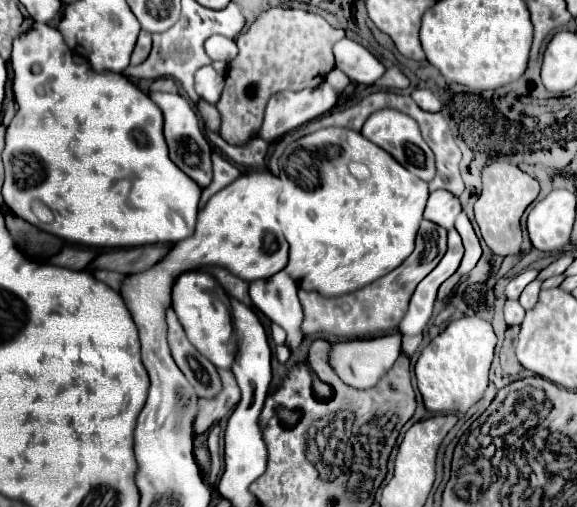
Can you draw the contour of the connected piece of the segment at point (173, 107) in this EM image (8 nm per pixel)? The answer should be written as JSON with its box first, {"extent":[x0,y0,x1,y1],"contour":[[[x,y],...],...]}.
{"extent":[150,93,212,187],"contour":[[[150,93],[150,97],[164,113],[164,137],[170,147],[170,159],[200,187],[206,187],[212,181],[212,161],[210,161],[212,149],[208,145],[208,139],[200,127],[198,115],[194,113],[190,101],[178,93]]]}

